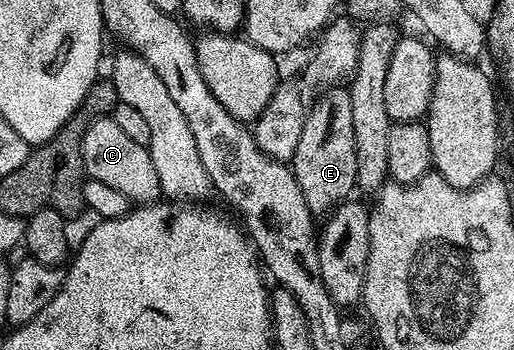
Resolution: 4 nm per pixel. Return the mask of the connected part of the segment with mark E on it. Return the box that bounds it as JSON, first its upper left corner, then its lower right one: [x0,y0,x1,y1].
[289,85,357,217]

